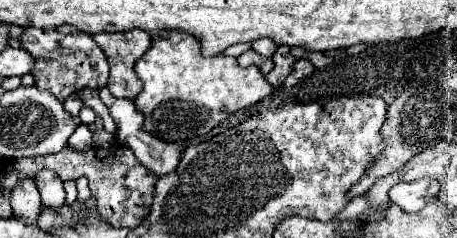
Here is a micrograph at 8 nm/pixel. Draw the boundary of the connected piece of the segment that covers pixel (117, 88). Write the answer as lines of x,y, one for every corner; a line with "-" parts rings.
131,29
121,33
95,33
91,37
109,59
109,91
115,97
135,99
135,95
141,91
141,81
137,79
133,65
151,47
151,35
141,29

